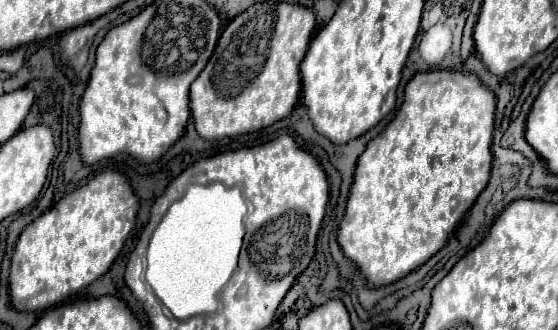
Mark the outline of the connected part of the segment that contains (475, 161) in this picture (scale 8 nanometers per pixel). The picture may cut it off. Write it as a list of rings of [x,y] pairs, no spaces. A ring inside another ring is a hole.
[[[436,69],[416,73],[408,81],[400,111],[358,157],[346,213],[338,227],[342,253],[362,271],[368,287],[384,287],[410,275],[446,245],[458,221],[488,185],[494,109],[494,93],[474,73]]]

